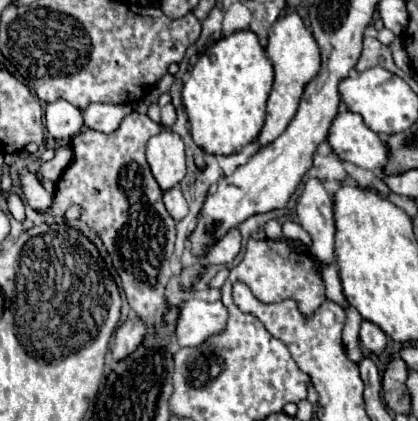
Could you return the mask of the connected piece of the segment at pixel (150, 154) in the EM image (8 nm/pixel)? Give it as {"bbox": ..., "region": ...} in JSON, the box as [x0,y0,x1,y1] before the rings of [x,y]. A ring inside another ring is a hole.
{"bbox":[146,128,186,190],"region":[[[162,128],[160,134],[148,140],[146,158],[152,168],[152,174],[162,190],[176,186],[186,174],[184,142],[170,128]]]}

